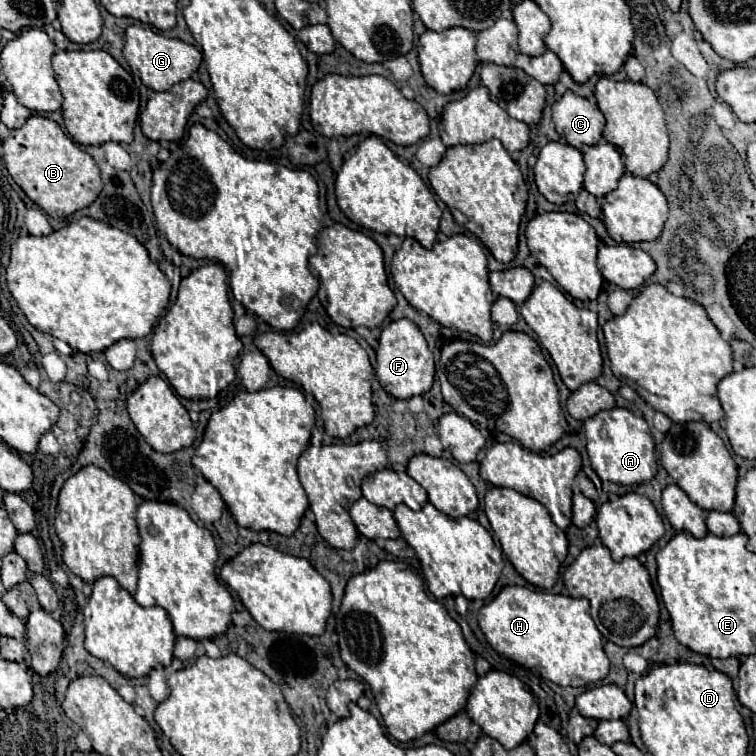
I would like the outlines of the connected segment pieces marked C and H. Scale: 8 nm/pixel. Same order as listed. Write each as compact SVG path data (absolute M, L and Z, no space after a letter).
M566 91L562 99L552 105L552 121L560 137L576 149L596 145L604 129L604 115L598 105L572 91Z
M508 585L478 611L478 623L488 643L494 647L494 651L520 663L544 680L554 681L562 687L582 687L598 683L608 675L610 661L602 649L602 635L590 617L588 599L574 599L568 595L556 595L528 587Z

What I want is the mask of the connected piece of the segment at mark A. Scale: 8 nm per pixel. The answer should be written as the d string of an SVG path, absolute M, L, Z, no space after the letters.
M612 407L600 411L584 421L584 437L590 455L590 463L602 481L612 481L620 485L636 485L650 481L656 475L656 453L650 427L644 417L634 415L628 409Z

